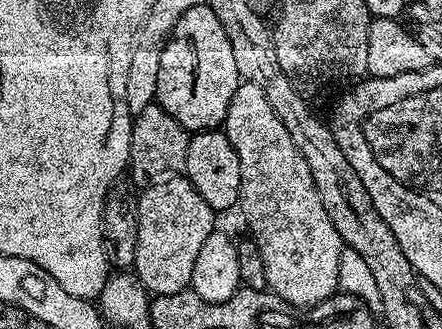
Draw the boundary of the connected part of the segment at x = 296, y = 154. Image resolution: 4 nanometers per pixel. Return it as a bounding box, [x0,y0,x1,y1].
[223,81,343,308]

